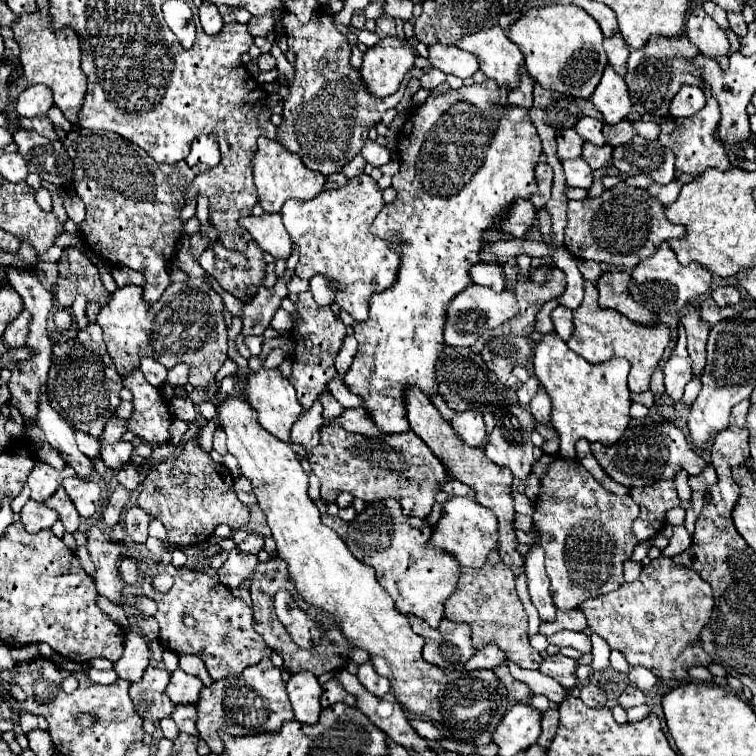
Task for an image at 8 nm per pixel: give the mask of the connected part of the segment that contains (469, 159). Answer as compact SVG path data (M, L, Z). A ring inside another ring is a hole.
M486 80L484 84L472 84L472 86L462 86L458 90L452 90L446 82L442 82L440 86L436 86L432 90L432 94L426 98L424 104L414 106L410 110L410 118L406 114L406 122L398 134L398 156L400 156L400 170L396 176L392 176L392 188L398 192L396 198L388 204L388 212L380 212L374 222L370 224L370 232L378 238L382 238L384 242L390 242L390 246L394 246L400 254L400 268L398 268L398 278L394 282L394 286L390 286L390 290L384 290L382 294L374 294L370 296L370 314L366 322L354 324L354 338L358 340L358 354L354 356L352 368L346 372L344 376L344 384L350 388L350 392L358 394L362 398L362 408L366 410L366 414L376 422L376 426L386 432L386 434L400 434L400 432L408 432L408 418L406 418L406 404L404 404L404 392L408 386L418 386L426 396L436 396L438 392L438 384L436 384L436 374L434 374L434 366L436 360L440 356L440 352L444 350L444 322L446 322L446 308L450 304L450 300L462 292L464 288L472 286L472 278L470 278L470 268L474 264L480 264L480 252L484 246L490 246L492 240L488 238L488 230L498 230L496 222L510 210L512 202L518 198L530 198L534 194L536 188L536 178L534 178L534 166L538 164L538 158L542 154L542 146L540 146L540 138L530 122L528 110L526 108L518 108L512 106L508 102L508 88L506 86L498 86L494 80Z

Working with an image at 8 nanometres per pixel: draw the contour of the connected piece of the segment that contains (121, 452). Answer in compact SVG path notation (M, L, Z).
M100 440L100 456L104 460L106 466L118 470L122 466L126 466L130 462L132 456L132 444L130 442L114 442L114 444L106 444Z

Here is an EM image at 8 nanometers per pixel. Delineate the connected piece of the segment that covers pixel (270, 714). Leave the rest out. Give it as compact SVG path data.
M262 658L262 662L246 668L240 676L228 676L204 688L196 708L198 708L196 726L200 738L206 740L214 754L220 754L224 750L218 730L224 730L232 736L248 736L274 732L284 722L294 720L292 706L286 694L286 682L282 680L282 672L270 662L270 658Z

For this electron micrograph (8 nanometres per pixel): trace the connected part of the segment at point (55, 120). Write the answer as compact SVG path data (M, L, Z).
M52 106L52 108L50 108L50 112L48 112L46 116L52 120L52 124L54 124L54 126L58 126L58 128L62 128L62 130L66 130L66 132L72 128L72 124L64 118L64 114L62 114L56 106Z

